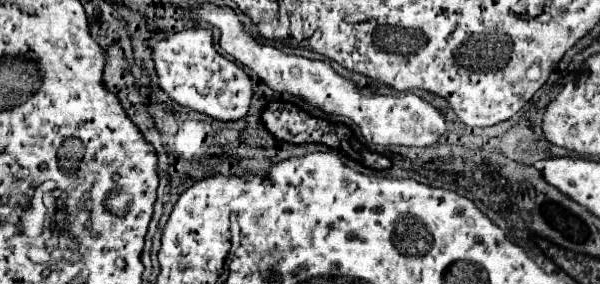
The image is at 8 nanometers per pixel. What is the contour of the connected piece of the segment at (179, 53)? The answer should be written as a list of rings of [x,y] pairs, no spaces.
[[[183,30],[161,40],[153,48],[153,62],[161,90],[181,106],[199,110],[209,118],[221,121],[235,121],[247,115],[253,97],[253,82],[239,64],[227,60],[215,50],[211,30]]]

